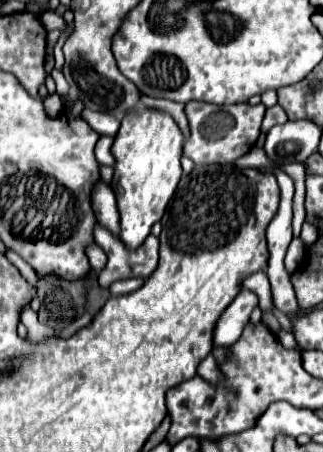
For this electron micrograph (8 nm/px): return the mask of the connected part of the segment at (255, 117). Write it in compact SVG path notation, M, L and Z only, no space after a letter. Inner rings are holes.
M189 101L185 105L185 115L189 121L191 135L183 143L183 155L189 157L195 165L211 165L211 163L233 163L241 155L245 155L257 141L261 121L265 115L265 105L213 105L201 101Z

